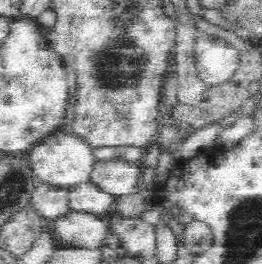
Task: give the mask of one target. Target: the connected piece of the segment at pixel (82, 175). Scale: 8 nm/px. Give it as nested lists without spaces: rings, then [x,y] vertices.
[[[58,130],[26,153],[27,164],[36,183],[47,183],[52,187],[69,190],[78,184],[89,182],[97,161],[93,157],[93,149],[79,136]]]

